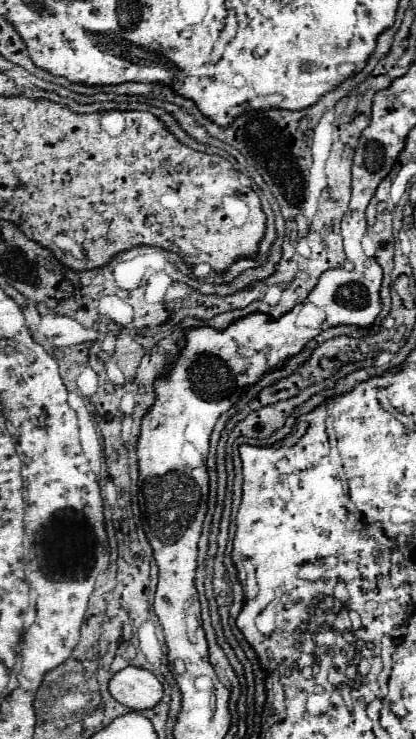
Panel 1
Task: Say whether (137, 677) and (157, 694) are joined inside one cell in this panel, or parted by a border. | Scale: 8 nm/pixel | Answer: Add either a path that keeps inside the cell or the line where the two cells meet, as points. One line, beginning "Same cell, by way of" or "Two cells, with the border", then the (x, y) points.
Same cell, by way of (144, 689)

